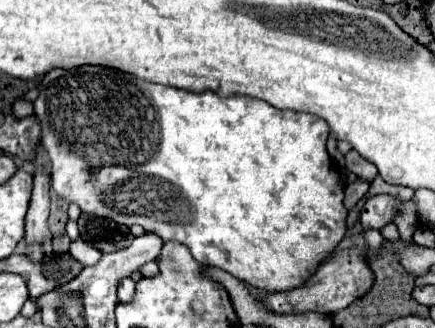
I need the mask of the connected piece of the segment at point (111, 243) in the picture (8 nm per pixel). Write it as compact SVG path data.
M81 214L79 220L79 232L83 240L89 240L91 244L97 244L99 250L103 252L113 252L121 250L131 242L131 232L125 226L119 226L113 220L107 218L97 218L91 214Z

